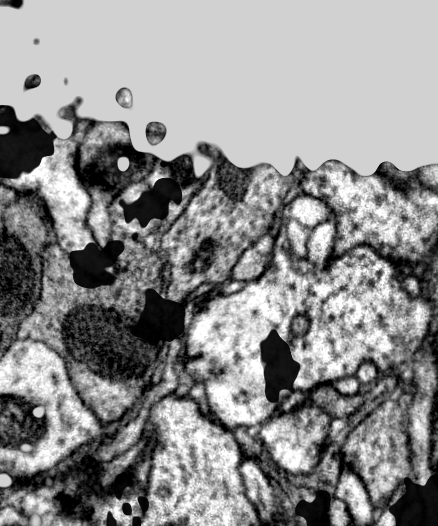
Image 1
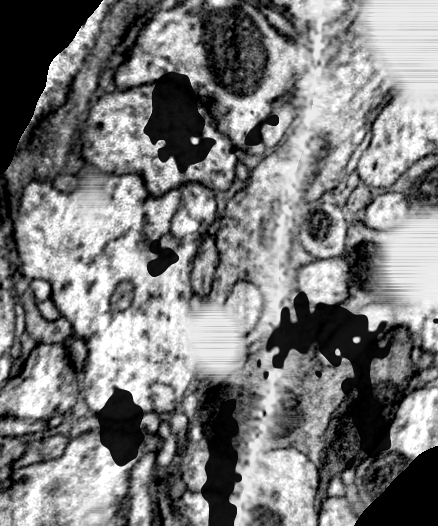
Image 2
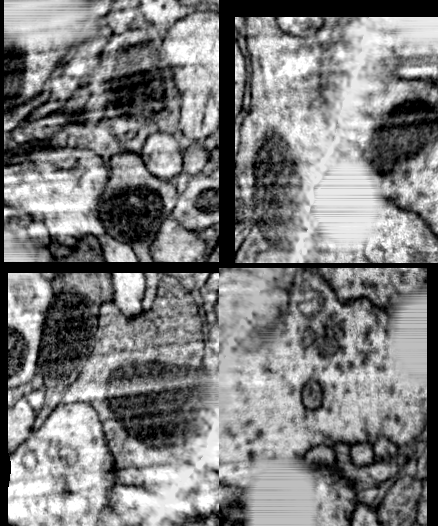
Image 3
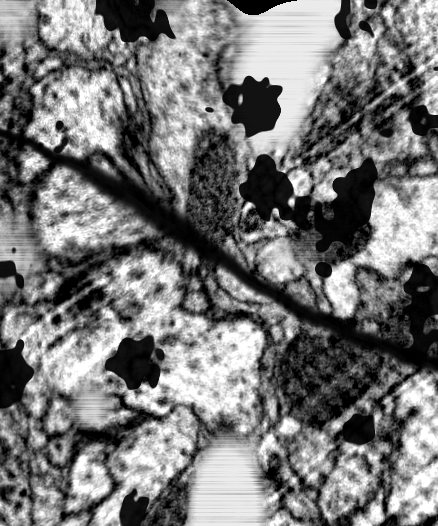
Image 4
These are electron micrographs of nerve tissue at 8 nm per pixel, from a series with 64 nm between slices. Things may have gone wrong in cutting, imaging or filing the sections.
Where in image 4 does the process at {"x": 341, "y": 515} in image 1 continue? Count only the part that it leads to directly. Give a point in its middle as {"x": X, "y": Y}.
{"x": 72, "y": 525}

